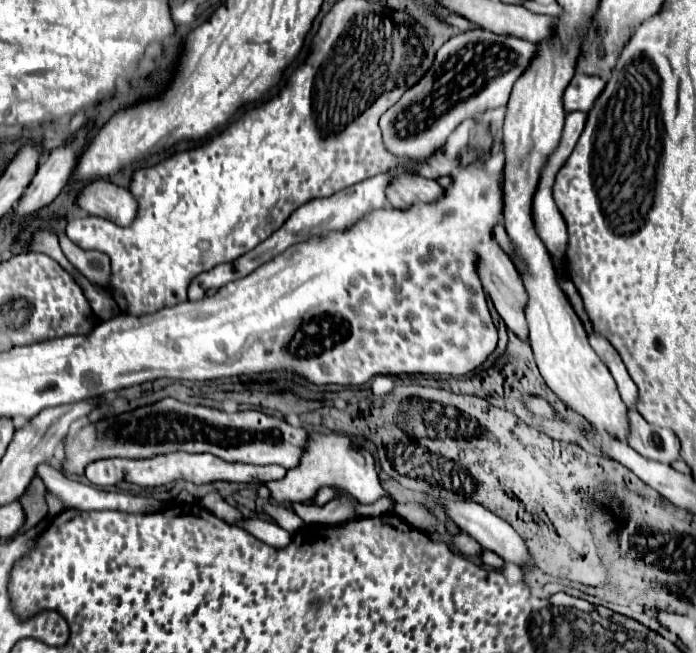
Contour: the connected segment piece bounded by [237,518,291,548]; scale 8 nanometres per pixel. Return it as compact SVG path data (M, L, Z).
M245 518L243 522L239 522L237 526L247 528L247 532L251 532L255 538L259 538L265 544L271 544L273 548L285 548L291 542L291 534L287 530L283 530L281 526L273 524L273 522L265 522L265 520L249 520Z

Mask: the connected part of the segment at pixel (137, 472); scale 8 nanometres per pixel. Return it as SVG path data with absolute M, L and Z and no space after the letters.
M171 452L155 458L145 460L127 460L127 458L107 458L107 460L95 460L85 468L85 476L95 486L113 486L117 482L131 482L139 486L163 486L173 480L191 480L195 484L215 482L215 480L229 480L229 482L255 482L263 484L269 480L281 480L285 478L283 466L257 466L257 464L243 464L243 462L225 462L211 454L183 454L183 452Z

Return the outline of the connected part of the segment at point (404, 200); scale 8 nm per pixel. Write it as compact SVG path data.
M409 174L407 178L399 178L399 182L395 182L395 186L391 186L387 196L389 196L387 200L391 202L393 208L409 210L415 204L437 202L439 198L445 196L445 188L441 188L437 184L437 180L427 180L423 176Z

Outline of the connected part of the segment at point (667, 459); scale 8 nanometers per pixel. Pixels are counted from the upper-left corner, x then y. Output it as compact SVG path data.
M637 410L629 414L629 438L627 442L639 450L645 458L671 464L679 458L679 438L669 428L651 426Z

